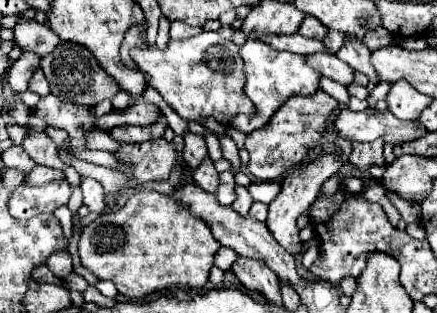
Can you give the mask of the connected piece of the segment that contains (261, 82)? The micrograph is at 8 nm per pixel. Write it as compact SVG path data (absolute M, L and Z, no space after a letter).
M247 39L241 49L239 49L241 59L245 61L245 75L247 75L247 83L245 83L245 95L253 101L255 105L255 113L251 115L241 115L241 117L233 117L233 129L241 131L241 133L251 133L259 127L263 127L271 115L293 95L293 93L315 93L319 89L319 73L307 65L305 57L289 53L289 51L275 51L269 45L265 45L259 39Z

